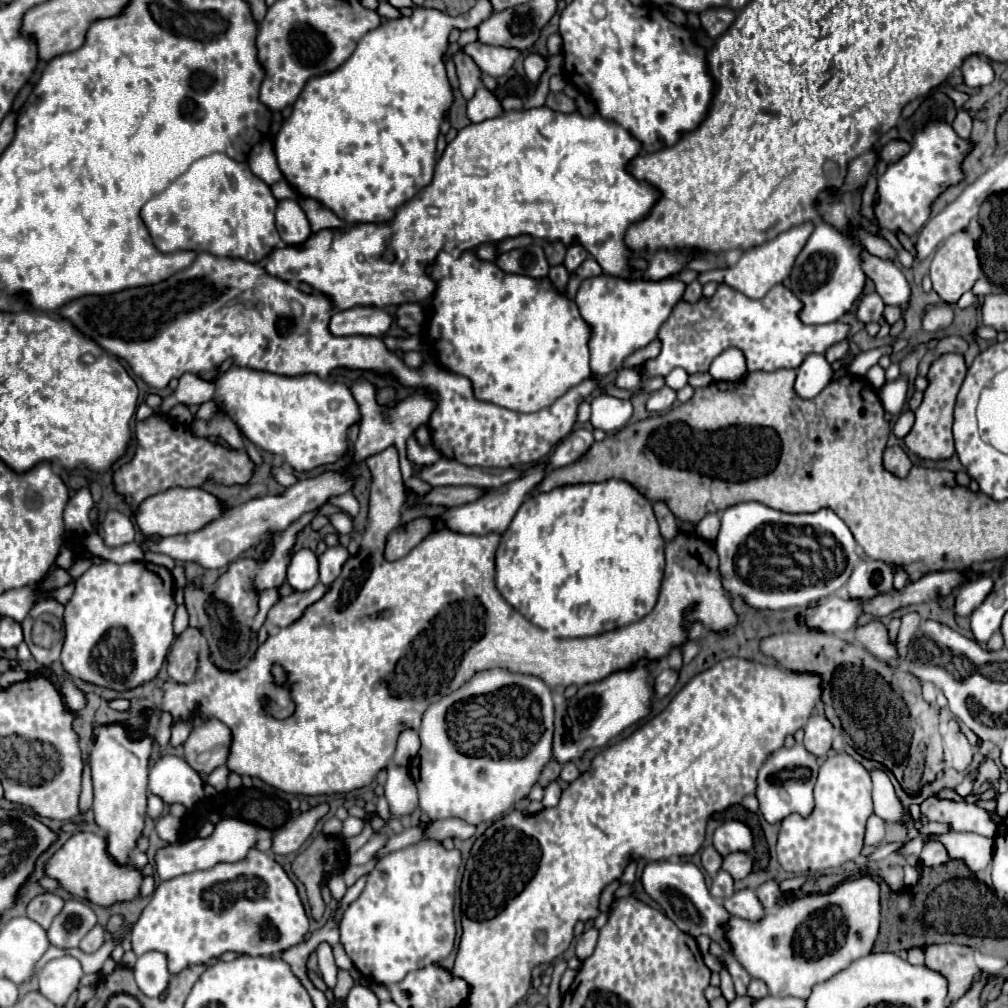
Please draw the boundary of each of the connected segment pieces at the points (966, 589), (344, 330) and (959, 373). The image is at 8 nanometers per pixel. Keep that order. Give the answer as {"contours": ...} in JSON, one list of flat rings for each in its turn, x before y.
{"contours":[[[982,575,982,577,970,579,970,581,958,591,956,605,954,605,956,615,970,615,970,613,990,595,992,587,994,587,994,581,992,581,990,575]],[[352,307,336,311,330,321,334,335,374,335,384,337,392,325,392,315,380,307]],[[946,353,932,363,932,367,928,371,930,385,924,393,924,401,914,411,916,413,916,423,914,423,912,431,904,437,904,443,908,445,908,449,912,453,916,453,918,457,922,457,922,459,948,459,948,457,952,457,952,453,954,453,952,411,954,411,956,395,960,391,960,385,964,381,964,377,966,377,966,365,964,365,962,355]]]}

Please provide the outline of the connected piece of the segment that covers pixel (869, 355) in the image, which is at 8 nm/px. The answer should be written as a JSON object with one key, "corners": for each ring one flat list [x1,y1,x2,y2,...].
{"corners":[[892,340,892,344,889,346,860,353,851,363,849,372,852,375,864,376,873,365,878,363,882,355,890,355,892,353,892,346,895,342,896,340]]}

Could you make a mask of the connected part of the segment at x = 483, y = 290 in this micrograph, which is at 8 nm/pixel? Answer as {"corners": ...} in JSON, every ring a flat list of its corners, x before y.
{"corners":[[442,251,438,255,436,263,430,267,430,277,438,281,438,289,432,295,432,303,430,303,432,319,430,319,428,327,424,327,426,329,426,341,434,347,436,361,442,365,442,369,458,373,458,375,464,375,464,377,468,377,472,381,474,393,476,393,478,399,502,405,502,407,512,409,512,411,530,413,530,411,538,411,538,409,544,409,548,405,552,405,570,387,574,387,574,385,582,383,586,377,590,377,590,373,592,373,590,365,588,365,588,361,590,361,590,351,588,351,590,327,580,317,576,303,570,301,566,295,558,295,558,291,552,287,552,283,548,279,536,281,536,279,528,279,524,275,508,275,508,273,500,271,496,267,496,263,492,263,492,261,480,261,472,253,446,253,446,251]]}

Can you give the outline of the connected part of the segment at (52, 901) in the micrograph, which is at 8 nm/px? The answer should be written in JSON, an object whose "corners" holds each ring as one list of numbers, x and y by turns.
{"corners":[[42,893,28,903,28,917,40,923,44,929,50,927,52,919,62,911,64,899,54,893]]}

